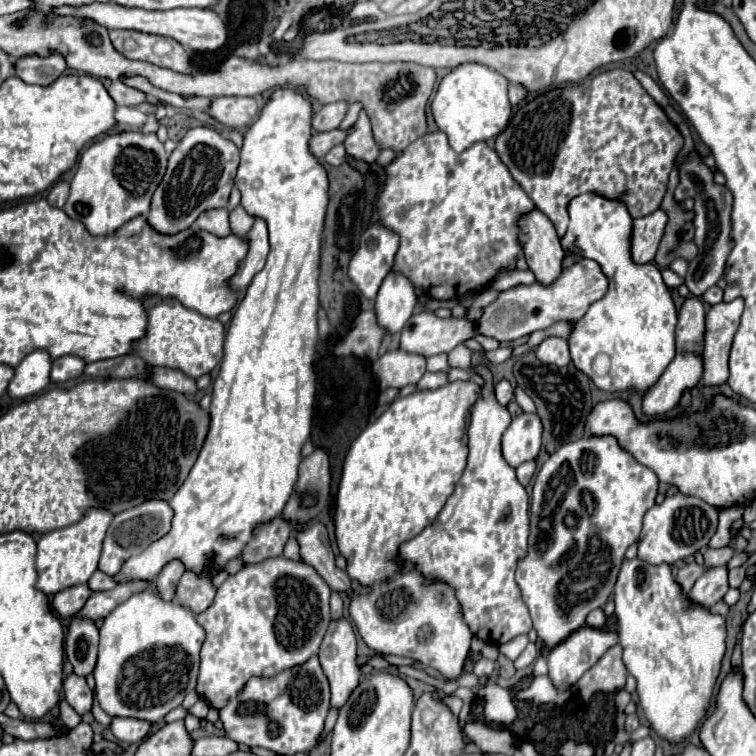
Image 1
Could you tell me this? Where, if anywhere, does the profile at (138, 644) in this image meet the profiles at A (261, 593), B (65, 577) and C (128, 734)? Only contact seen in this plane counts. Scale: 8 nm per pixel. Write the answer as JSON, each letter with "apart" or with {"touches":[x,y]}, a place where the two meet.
{"A":{"touches":[200,650]},"B":"apart","C":{"touches":[134,718]}}

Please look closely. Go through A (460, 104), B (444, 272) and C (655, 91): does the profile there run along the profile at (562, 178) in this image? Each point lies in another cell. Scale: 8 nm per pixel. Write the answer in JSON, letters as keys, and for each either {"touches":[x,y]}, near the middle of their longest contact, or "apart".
{"A":{"touches":[503,128]},"B":{"touches":[512,176]},"C":{"touches":[645,90]}}

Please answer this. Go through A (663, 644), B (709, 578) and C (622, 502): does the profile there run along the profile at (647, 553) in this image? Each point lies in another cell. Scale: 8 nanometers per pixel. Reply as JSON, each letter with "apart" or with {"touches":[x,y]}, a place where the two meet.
{"A":{"touches":[654,564]},"B":"apart","C":{"touches":[642,521]}}

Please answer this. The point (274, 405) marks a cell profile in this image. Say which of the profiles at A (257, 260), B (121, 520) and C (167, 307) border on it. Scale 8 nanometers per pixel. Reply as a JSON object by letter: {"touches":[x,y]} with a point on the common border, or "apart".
{"A":{"touches":[268,251]},"B":{"touches":[151,542]},"C":{"touches":[223,345]}}

